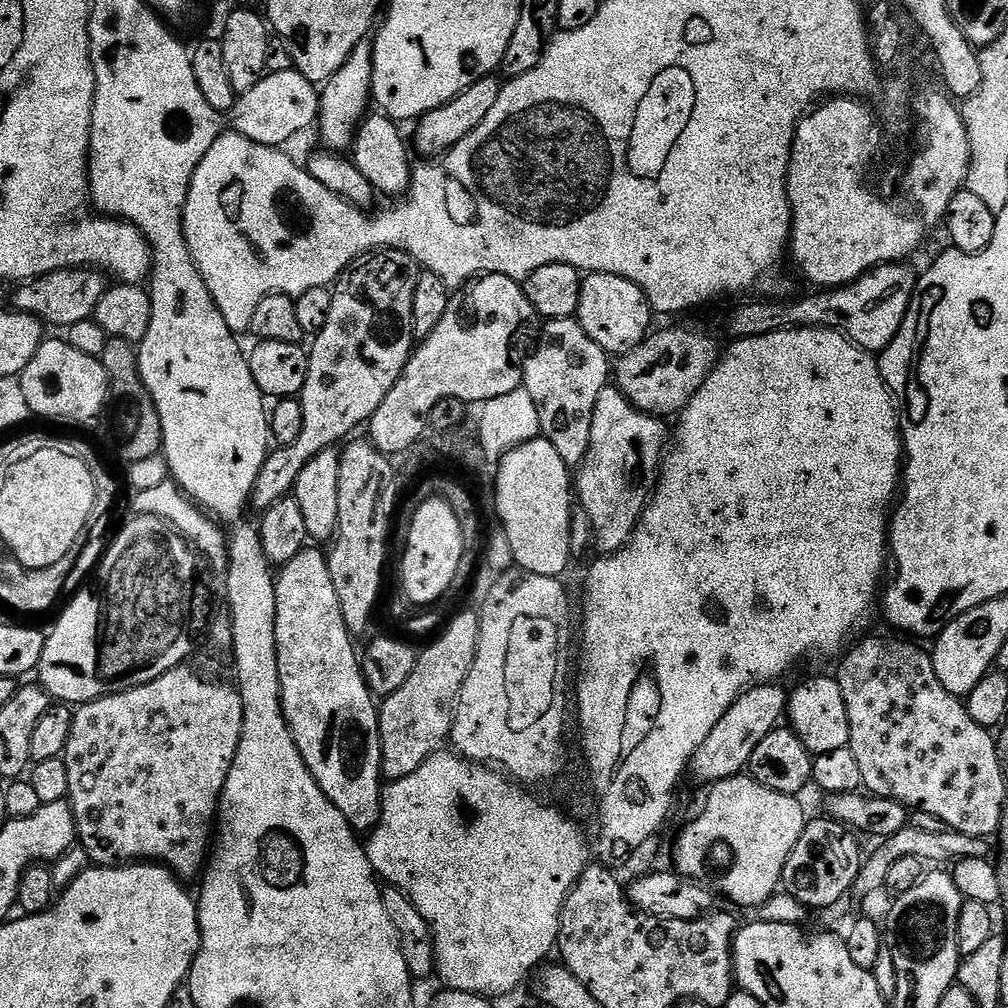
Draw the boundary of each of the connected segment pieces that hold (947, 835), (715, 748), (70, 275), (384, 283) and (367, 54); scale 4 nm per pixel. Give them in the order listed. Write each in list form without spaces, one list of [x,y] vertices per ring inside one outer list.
[[[911,826],[898,830],[898,834],[887,837],[872,852],[872,857],[865,859],[860,865],[860,873],[854,885],[855,891],[861,892],[862,895],[868,896],[871,892],[881,891],[886,882],[886,874],[890,874],[890,866],[894,866],[894,862],[898,862],[902,858],[914,858],[921,862],[929,862],[933,860],[933,865],[944,866],[949,862],[965,860],[966,858],[985,859],[989,855],[989,841],[983,836],[967,836],[966,834],[958,834],[951,830],[946,830],[942,834],[933,834],[927,830],[918,830]]]
[[[779,683],[759,684],[747,688],[738,699],[722,714],[722,722],[710,730],[710,738],[698,746],[698,750],[690,761],[690,776],[700,784],[711,786],[717,780],[725,780],[731,776],[741,775],[747,769],[754,750],[758,750],[758,742],[766,738],[785,719],[789,693],[780,689]]]
[[[60,268],[56,272],[47,272],[37,280],[25,280],[12,296],[11,307],[17,312],[37,316],[45,325],[66,330],[74,322],[91,320],[96,315],[96,307],[102,294],[108,291],[109,281],[103,271],[89,268]]]
[[[381,248],[354,261],[352,267],[336,281],[330,318],[326,318],[326,326],[322,326],[322,330],[311,341],[312,348],[308,352],[308,373],[298,397],[302,406],[302,430],[294,442],[277,447],[264,461],[264,468],[256,479],[256,490],[250,497],[253,509],[256,507],[257,510],[263,510],[285,499],[295,489],[298,474],[302,474],[302,466],[306,466],[310,458],[322,454],[322,450],[336,448],[341,442],[347,441],[353,435],[351,432],[355,428],[363,429],[378,406],[382,406],[382,398],[390,394],[394,382],[398,382],[414,351],[412,311],[414,286],[420,273],[421,269],[407,252],[398,248]]]
[[[363,42],[354,46],[344,65],[322,85],[318,129],[320,128],[320,140],[324,143],[321,145],[327,151],[344,154],[351,149],[352,141],[356,139],[356,129],[365,119],[371,100],[372,44]]]

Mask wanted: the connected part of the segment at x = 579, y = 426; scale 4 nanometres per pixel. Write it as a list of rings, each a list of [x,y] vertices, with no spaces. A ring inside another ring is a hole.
[[[549,320],[543,325],[536,349],[522,360],[522,385],[534,398],[538,410],[540,436],[558,450],[569,469],[579,469],[590,446],[590,426],[594,422],[594,406],[598,394],[610,384],[610,357],[582,330],[579,320]]]

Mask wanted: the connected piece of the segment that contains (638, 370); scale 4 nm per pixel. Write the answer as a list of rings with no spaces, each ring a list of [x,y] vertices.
[[[664,328],[661,332],[653,331],[637,348],[615,361],[614,384],[638,411],[648,412],[657,418],[675,417],[683,412],[690,398],[698,394],[721,355],[721,345],[716,345],[704,332],[691,332],[688,328]]]

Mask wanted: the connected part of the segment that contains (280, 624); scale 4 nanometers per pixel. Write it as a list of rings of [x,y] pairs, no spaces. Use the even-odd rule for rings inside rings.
[[[312,546],[305,547],[304,551],[298,554],[298,558],[290,558],[279,569],[276,581],[276,649],[278,650],[278,678],[280,679],[280,705],[284,711],[284,717],[288,723],[290,734],[322,794],[346,814],[346,822],[357,834],[371,833],[372,829],[380,822],[380,802],[382,799],[382,742],[380,741],[380,714],[377,701],[374,699],[372,691],[368,689],[368,681],[364,679],[364,669],[361,657],[358,655],[358,648],[354,643],[354,637],[349,632],[346,622],[342,618],[342,606],[338,602],[338,590],[334,590],[334,582],[330,578],[330,566],[327,555],[323,551],[315,552]]]

